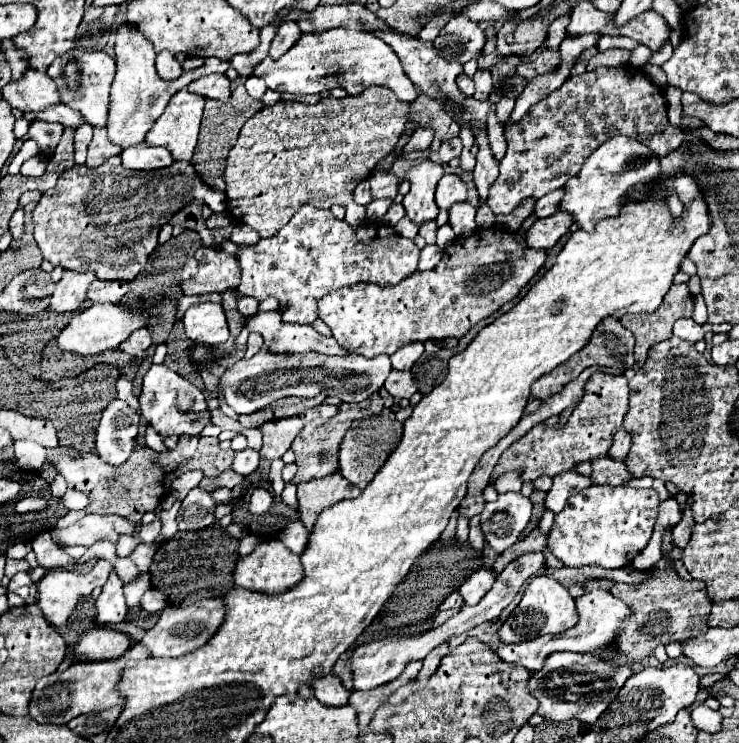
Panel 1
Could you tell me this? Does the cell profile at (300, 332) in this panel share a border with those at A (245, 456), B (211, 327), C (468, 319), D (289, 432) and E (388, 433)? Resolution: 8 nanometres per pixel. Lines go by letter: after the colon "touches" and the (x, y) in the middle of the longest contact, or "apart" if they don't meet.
A: apart
B: apart
C: touches (339, 344)
D: apart
E: apart

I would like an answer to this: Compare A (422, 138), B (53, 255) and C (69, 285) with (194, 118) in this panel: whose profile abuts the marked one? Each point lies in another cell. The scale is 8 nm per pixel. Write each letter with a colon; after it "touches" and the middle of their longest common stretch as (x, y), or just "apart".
A: apart
B: touches (182, 160)
C: apart

